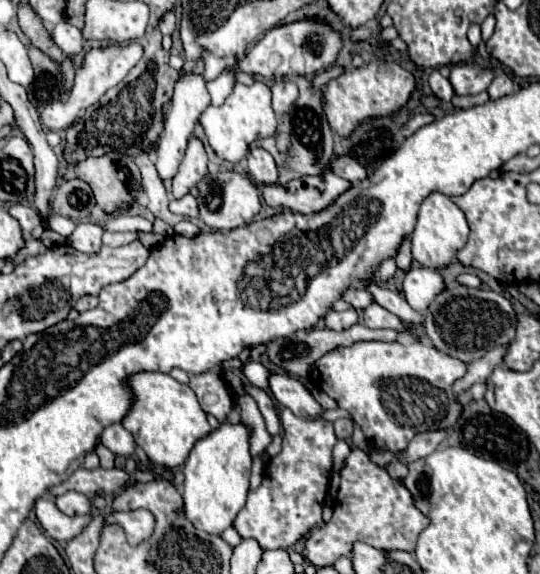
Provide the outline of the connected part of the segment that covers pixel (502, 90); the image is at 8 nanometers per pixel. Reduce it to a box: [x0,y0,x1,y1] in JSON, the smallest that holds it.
[487,72,515,100]

